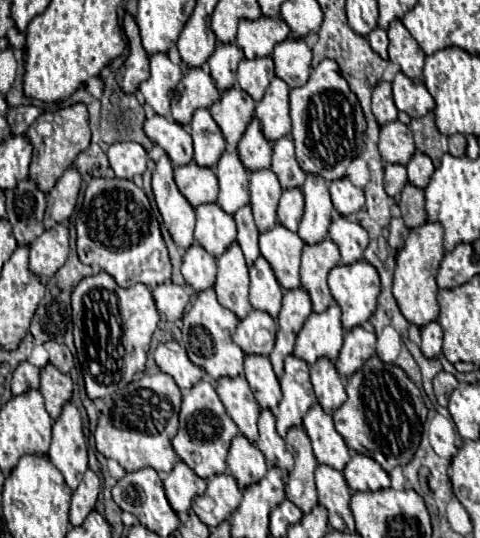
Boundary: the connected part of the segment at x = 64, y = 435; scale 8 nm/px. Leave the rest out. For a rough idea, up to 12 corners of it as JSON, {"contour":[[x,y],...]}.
{"contour":[[71,401],[53,421],[49,459],[71,489],[87,469],[81,415]]}

